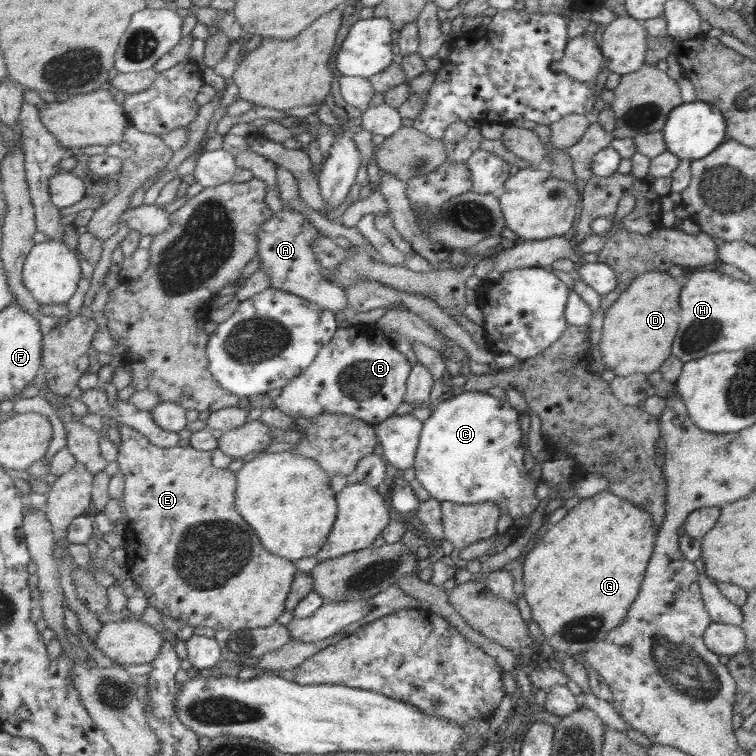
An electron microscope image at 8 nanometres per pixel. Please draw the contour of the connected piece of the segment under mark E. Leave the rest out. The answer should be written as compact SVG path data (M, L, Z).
M119 425L115 432L116 440L119 441L119 466L120 470L125 475L127 486L126 496L123 499L124 511L127 513L128 533L126 542L130 544L128 551L130 558L140 558L142 560L130 560L130 569L133 579L145 590L149 603L156 609L159 609L165 616L173 616L178 620L191 624L192 626L206 626L215 631L226 629L255 629L264 628L276 624L276 620L282 616L287 607L287 600L294 581L298 574L298 566L294 561L280 557L272 551L264 548L261 536L254 530L254 527L242 516L237 505L238 499L238 473L232 471L231 468L216 468L212 462L214 452L198 450L196 448L188 447L182 448L178 446L175 448L161 448L154 445L148 436L141 434L138 430L132 429L126 425Z

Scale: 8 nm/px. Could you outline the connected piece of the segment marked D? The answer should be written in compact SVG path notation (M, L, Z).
M646 271L622 291L616 304L605 313L600 347L609 368L619 376L634 373L649 375L661 367L669 358L670 344L681 324L680 281L667 271Z

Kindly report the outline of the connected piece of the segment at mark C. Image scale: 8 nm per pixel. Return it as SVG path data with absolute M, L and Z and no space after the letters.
M466 390L438 403L435 410L434 416L425 423L418 462L414 466L417 479L430 493L431 499L460 504L495 502L504 514L510 512L513 520L534 514L541 501L536 496L539 484L534 482L529 469L531 463L527 460L529 453L524 444L527 436L522 432L521 413L506 398Z

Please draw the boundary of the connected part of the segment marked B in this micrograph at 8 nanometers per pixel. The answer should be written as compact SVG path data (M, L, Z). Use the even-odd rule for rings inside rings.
M376 325L340 327L305 374L283 388L275 404L294 419L344 414L378 426L406 402L413 368L410 358Z

